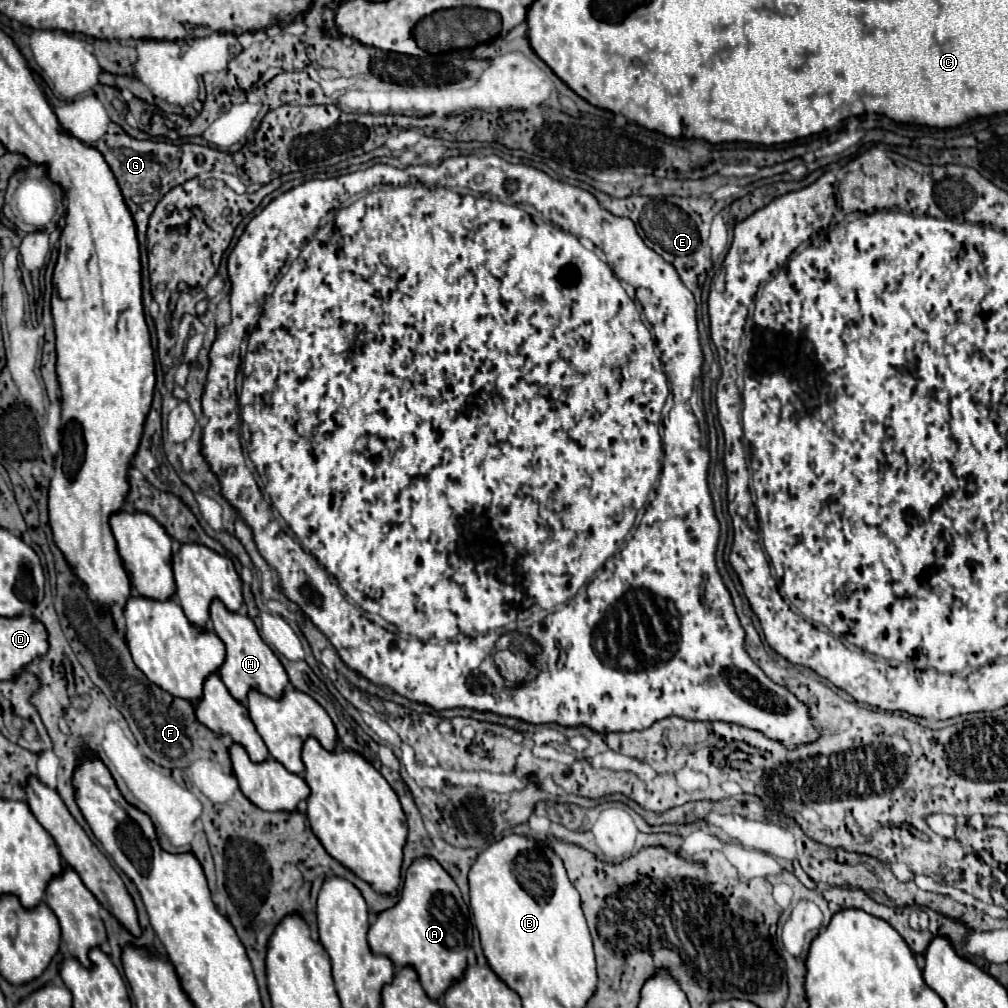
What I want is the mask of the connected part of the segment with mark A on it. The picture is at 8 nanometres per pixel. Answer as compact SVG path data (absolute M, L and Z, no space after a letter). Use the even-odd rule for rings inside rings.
M418 858L412 862L412 866L406 872L400 902L394 908L376 916L376 920L368 930L368 944L374 954L390 958L396 968L404 968L404 966L414 968L424 992L434 1002L438 1002L446 994L446 988L450 988L450 984L454 984L458 976L462 976L462 968L466 968L466 956L472 946L470 914L468 914L468 906L460 896L456 882L436 860Z

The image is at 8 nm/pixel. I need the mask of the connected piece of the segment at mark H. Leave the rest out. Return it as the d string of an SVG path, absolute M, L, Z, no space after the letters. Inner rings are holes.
M220 600L212 602L210 620L212 620L216 636L226 646L226 660L224 660L224 664L220 668L220 678L226 684L226 688L230 690L230 694L238 702L246 702L248 692L250 690L258 690L260 694L278 700L284 694L284 690L288 688L288 674L282 668L282 664L276 658L276 654L262 642L254 622L248 616L234 614L234 612L226 610Z

